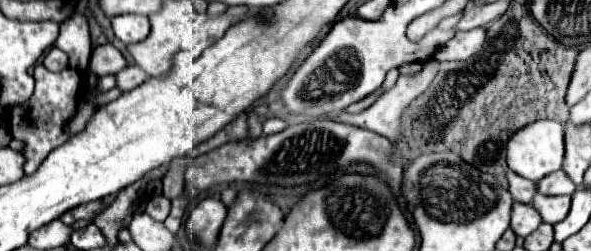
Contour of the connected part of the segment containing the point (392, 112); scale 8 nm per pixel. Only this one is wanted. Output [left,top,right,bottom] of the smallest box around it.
[333,60,439,142]

